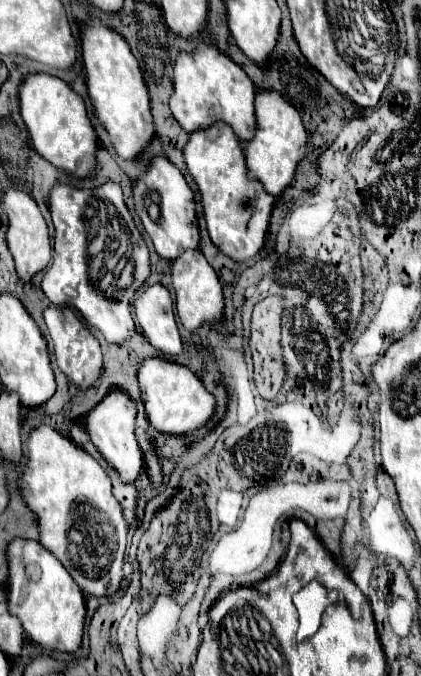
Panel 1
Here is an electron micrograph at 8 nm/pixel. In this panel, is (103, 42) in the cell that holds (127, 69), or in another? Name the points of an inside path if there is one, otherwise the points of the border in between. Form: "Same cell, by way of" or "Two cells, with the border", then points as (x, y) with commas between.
Same cell, by way of (116, 56)

